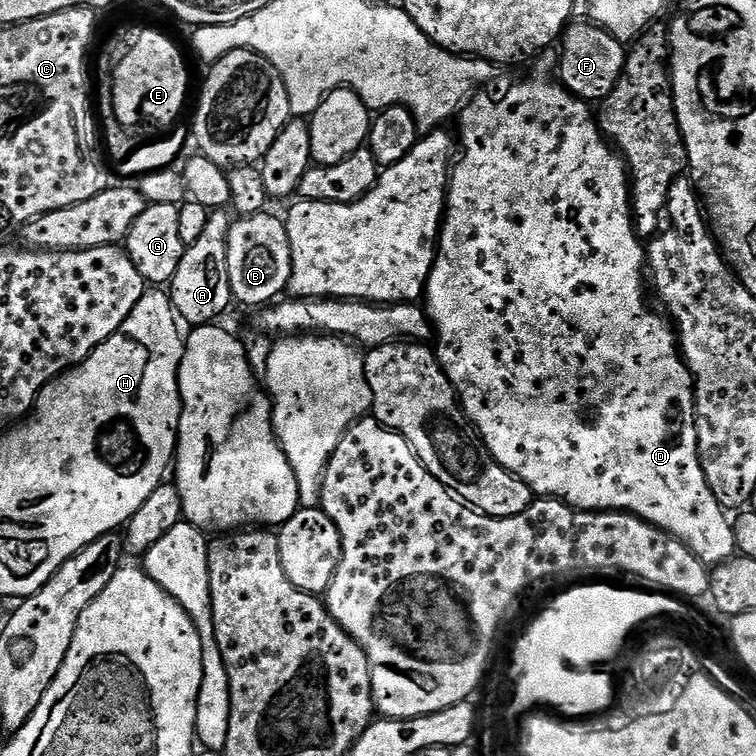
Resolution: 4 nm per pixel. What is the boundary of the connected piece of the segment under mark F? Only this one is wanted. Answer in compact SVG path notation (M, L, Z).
M569 23L565 28L562 43L558 48L558 80L580 100L602 102L612 93L622 74L626 48L618 38L611 36L606 29L597 24L576 23Z

